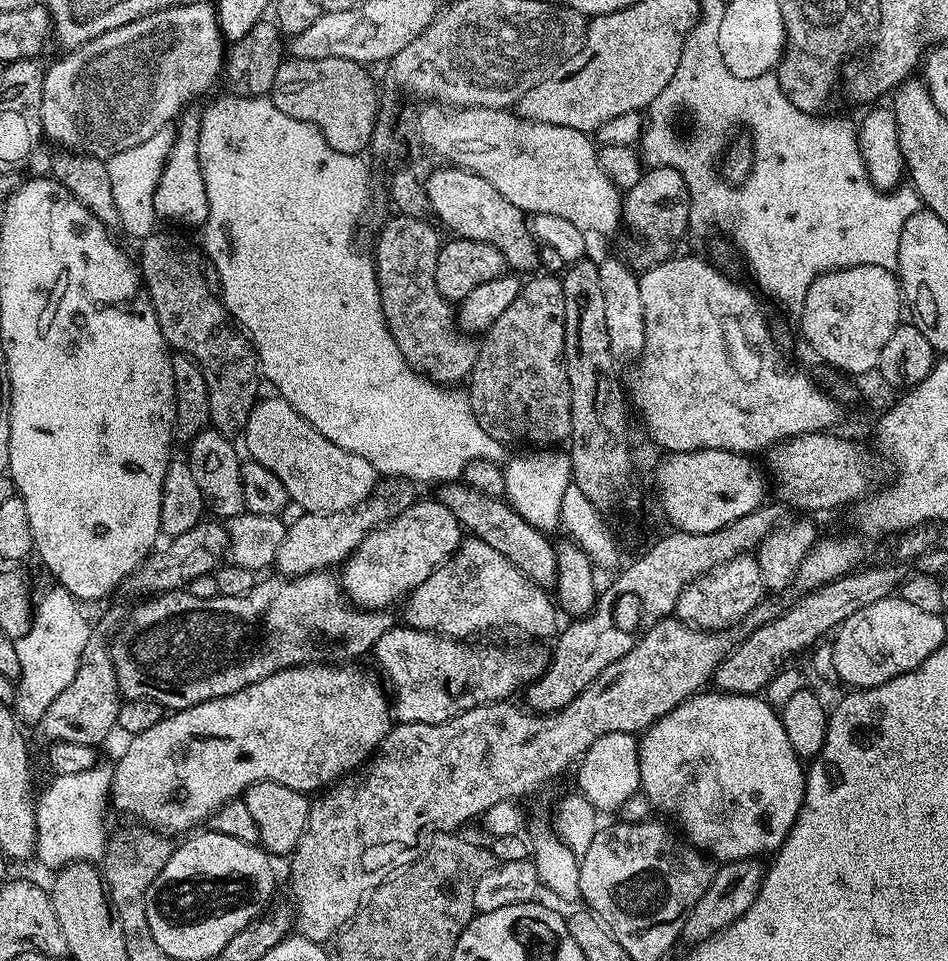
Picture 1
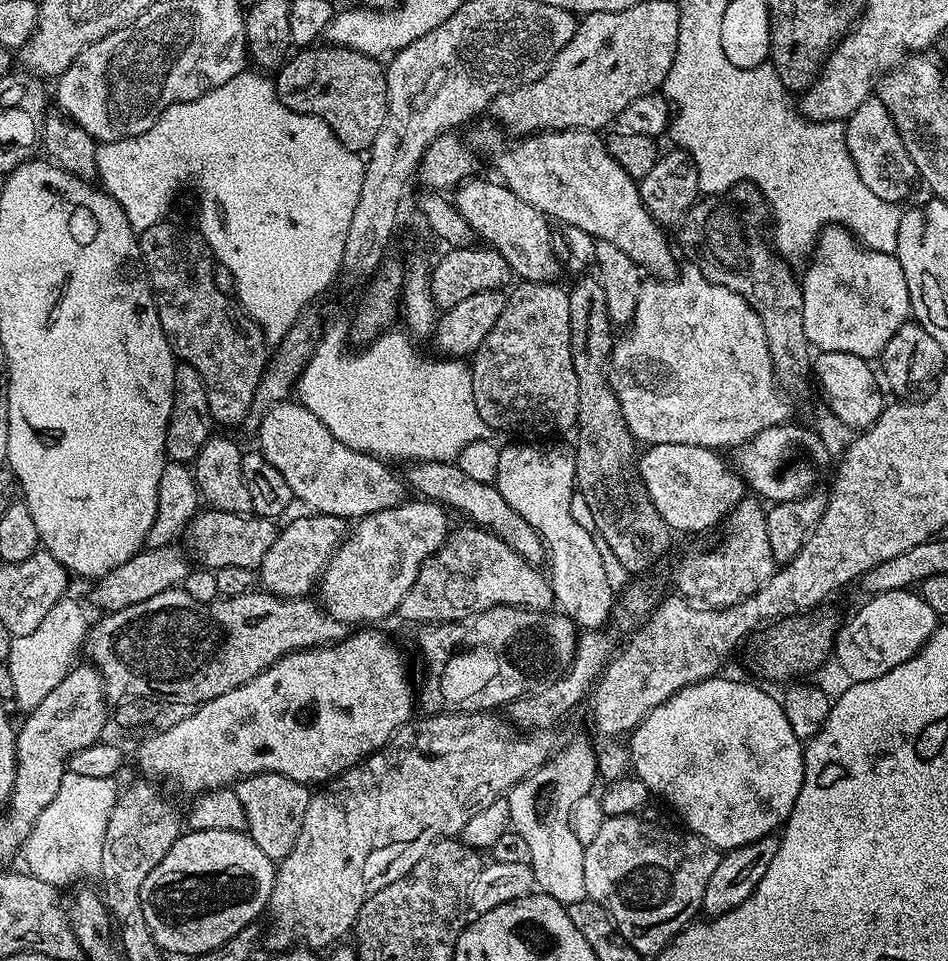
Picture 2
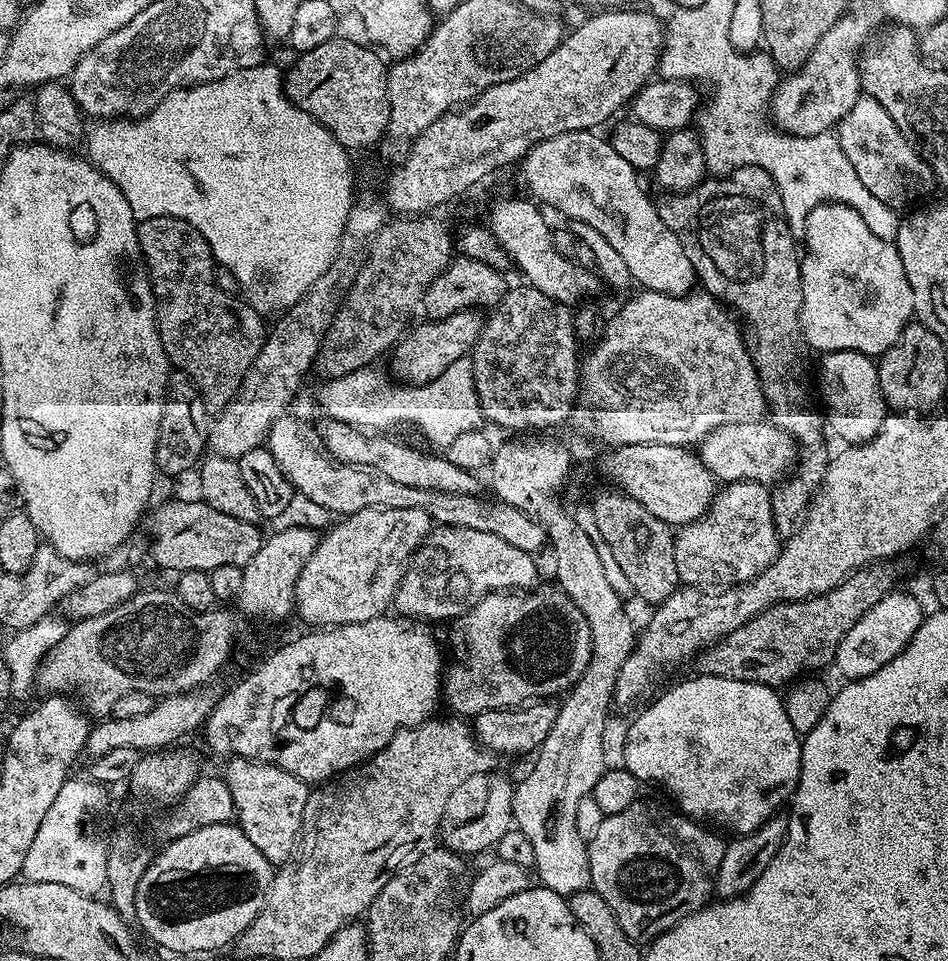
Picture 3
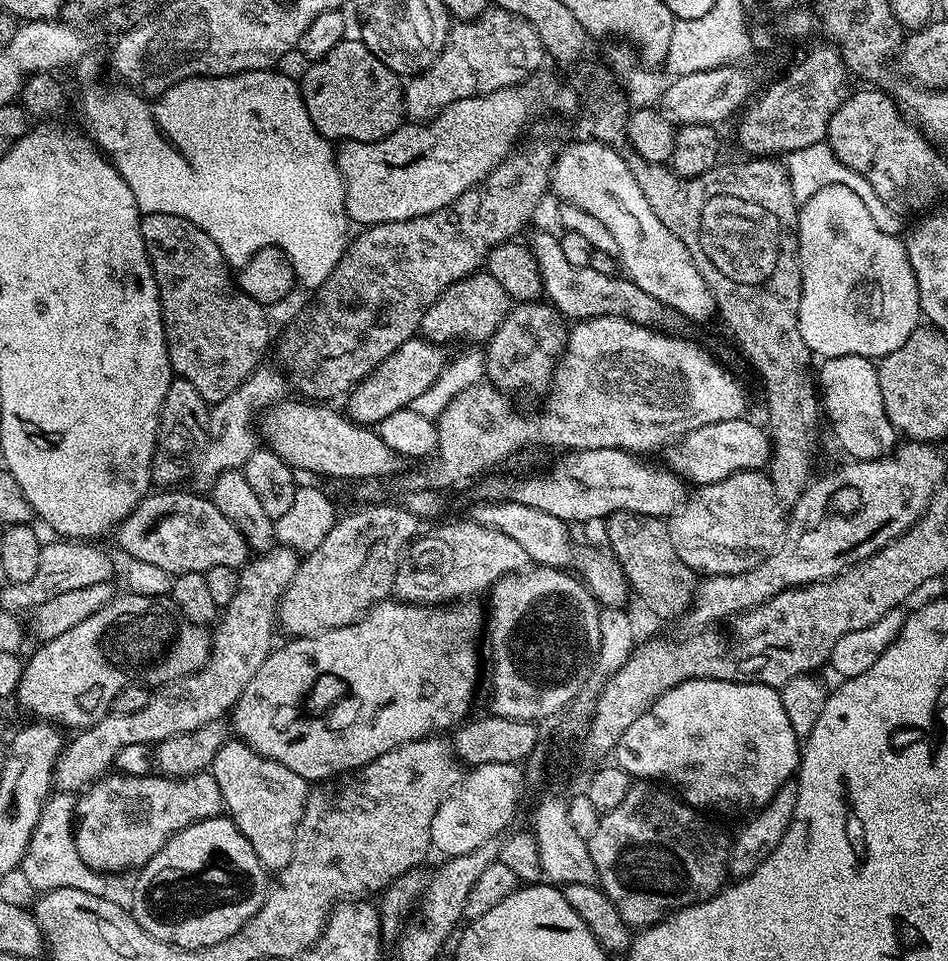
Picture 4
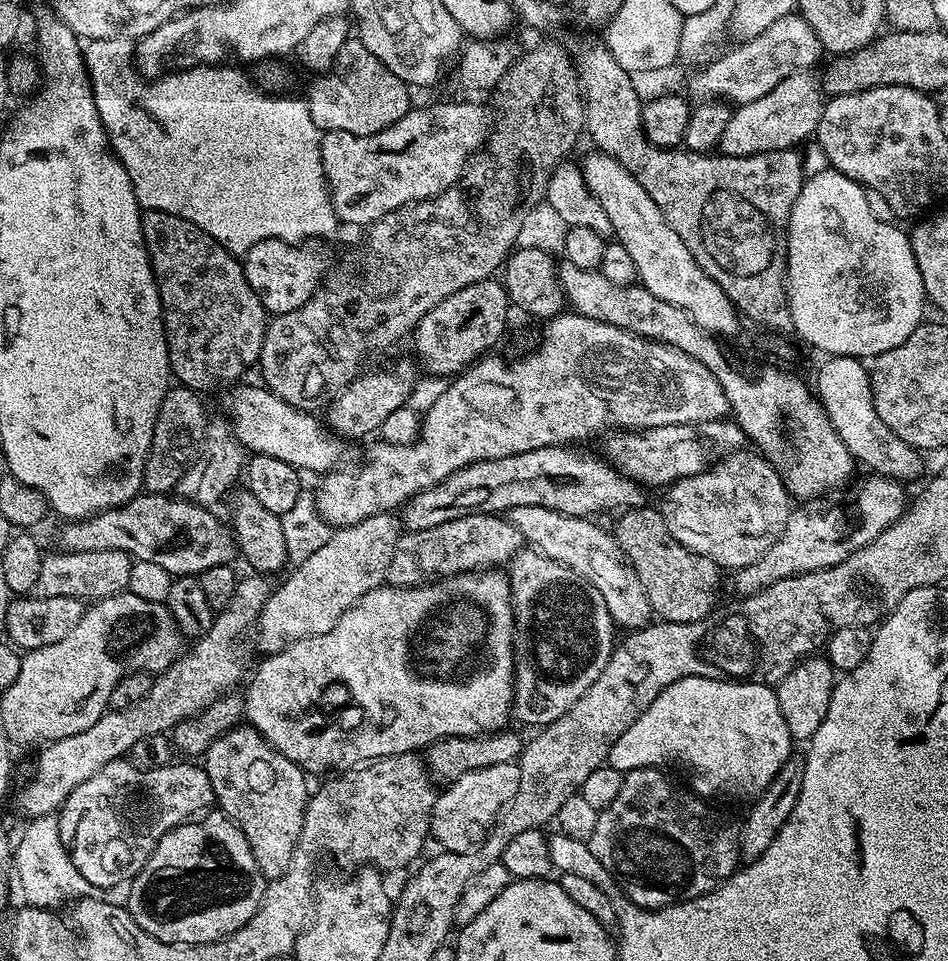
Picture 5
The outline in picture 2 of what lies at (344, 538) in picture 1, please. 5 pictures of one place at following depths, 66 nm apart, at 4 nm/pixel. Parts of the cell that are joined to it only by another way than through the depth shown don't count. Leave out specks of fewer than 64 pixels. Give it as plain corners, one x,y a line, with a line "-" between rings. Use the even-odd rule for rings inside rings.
311,514
281,527
274,538
274,546
270,546
258,569
258,580
263,591
286,600
307,597
311,593
308,591
311,588
313,591
345,535
346,521
340,516

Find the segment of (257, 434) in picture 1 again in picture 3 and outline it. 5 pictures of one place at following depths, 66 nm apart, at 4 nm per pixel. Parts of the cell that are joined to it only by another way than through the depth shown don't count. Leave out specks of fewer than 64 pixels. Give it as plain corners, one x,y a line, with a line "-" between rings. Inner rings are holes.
282,415
273,422
266,447
270,454
274,454
274,462
282,466
282,472
286,474
293,489
299,495
318,502
318,506
326,506
329,513
343,518
367,508
417,508
426,510
426,514
436,526
483,530
485,534
498,534
498,538
510,542
510,546
518,546
518,550
526,550
533,554
539,553
540,547
545,547
545,527
522,510
501,503
496,498
482,500
483,497
479,495
442,493
404,486
386,478
385,474
379,473
375,468
342,464
332,459
325,451
321,433
316,428
312,429
306,421
292,415

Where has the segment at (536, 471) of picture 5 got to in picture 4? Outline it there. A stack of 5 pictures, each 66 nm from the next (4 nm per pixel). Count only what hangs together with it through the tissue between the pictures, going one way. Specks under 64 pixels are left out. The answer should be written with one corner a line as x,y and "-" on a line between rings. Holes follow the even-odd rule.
581,448
579,450
568,450
563,453
561,460
556,460
552,464
552,469
549,472
540,472
537,476
520,476
517,480
511,480
508,476
492,476
496,474
488,474
479,481
476,492
481,501
486,500
513,500
514,502
522,502
522,506
534,506
538,510
546,510
546,514
554,514
554,518
565,522
573,522
572,520
600,520
603,521
609,516
613,516
616,512
637,512
643,516
658,516
667,518
684,503
686,499
686,491
684,492
685,481
677,476
671,468
665,466
663,463
651,464
648,458
641,458
637,453
627,451
622,448

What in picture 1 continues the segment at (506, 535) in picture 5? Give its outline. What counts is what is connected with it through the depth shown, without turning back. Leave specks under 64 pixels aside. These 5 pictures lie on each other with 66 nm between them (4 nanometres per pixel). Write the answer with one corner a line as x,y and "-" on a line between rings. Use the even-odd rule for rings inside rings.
475,538
461,539
460,549
458,549
445,564
436,568
434,574
430,574
430,578
426,578
426,582
422,582
422,586
418,586
410,593
403,607
404,606
403,623
407,625
407,627
417,628
422,632
435,632
437,636
446,636
457,642
467,641
469,638
472,638
468,636
476,636
479,632
488,632
491,628
513,628
514,631
525,632
528,636
549,636
549,638
555,637
558,632
558,624
556,628
556,612
558,613
558,608
554,603
553,597
549,595
545,589
536,585
530,578
526,578
526,574
522,574
518,571
509,560
502,558
502,554
498,554
498,550
492,549
491,546
486,546
486,542
482,542

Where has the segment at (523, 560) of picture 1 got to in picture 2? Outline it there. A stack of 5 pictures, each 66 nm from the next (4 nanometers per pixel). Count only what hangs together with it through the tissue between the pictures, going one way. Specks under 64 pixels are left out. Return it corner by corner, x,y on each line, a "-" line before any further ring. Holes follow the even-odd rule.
419,461
413,463
407,474
404,474
407,485
417,491
423,499
438,503
449,509
456,509
469,516
473,525
487,528
493,532
510,550
514,550
523,560
540,566
545,563
546,549
540,534
526,522
522,515
512,510
505,502
502,494
491,483
479,482
469,477
457,464
444,461
442,463
426,463

